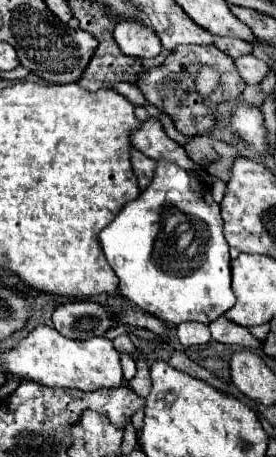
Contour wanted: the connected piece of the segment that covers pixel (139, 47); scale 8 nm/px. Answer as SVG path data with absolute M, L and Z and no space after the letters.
M130 20L118 22L114 40L126 56L134 58L154 58L162 50L160 38L152 32L152 28L144 28L144 24L132 24Z

